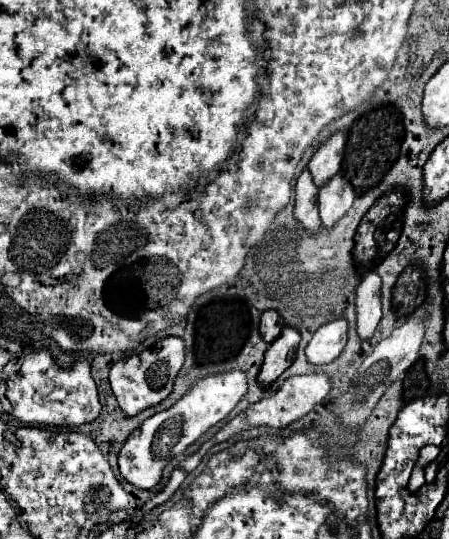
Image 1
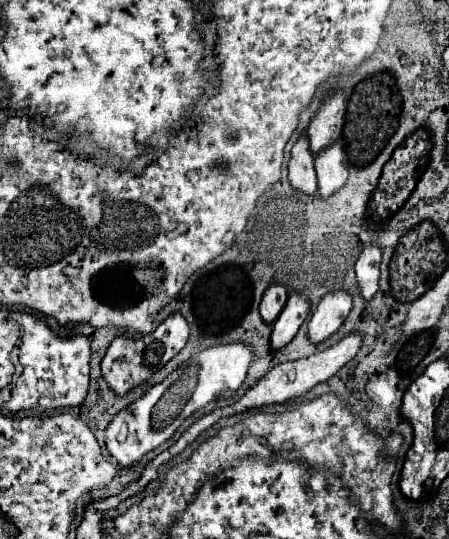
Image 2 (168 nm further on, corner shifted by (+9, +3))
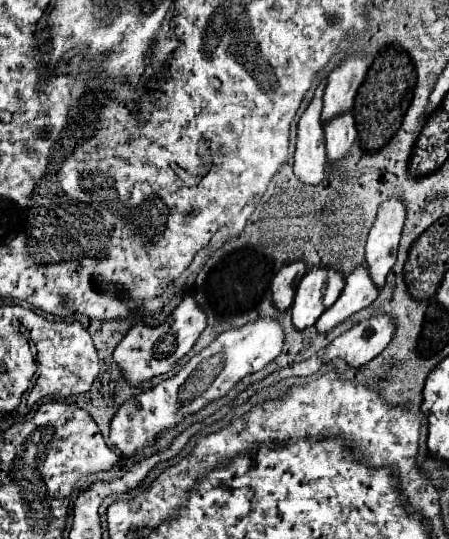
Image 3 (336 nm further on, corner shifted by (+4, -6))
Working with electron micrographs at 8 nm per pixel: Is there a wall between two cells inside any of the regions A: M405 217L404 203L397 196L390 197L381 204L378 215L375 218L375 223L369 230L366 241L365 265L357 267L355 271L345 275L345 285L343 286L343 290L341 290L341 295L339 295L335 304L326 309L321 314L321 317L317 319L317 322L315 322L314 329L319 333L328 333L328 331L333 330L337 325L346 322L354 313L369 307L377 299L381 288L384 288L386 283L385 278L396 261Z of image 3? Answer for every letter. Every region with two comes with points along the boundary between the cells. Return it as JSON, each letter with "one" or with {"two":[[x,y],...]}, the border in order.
{"A":{"two":[[365,265],[369,279],[379,290]]}}

